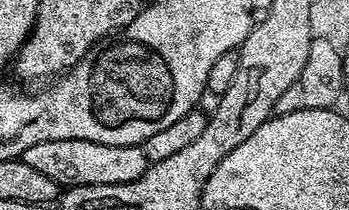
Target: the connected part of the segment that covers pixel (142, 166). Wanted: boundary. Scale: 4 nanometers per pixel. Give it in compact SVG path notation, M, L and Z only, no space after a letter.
M51 139L51 143L35 143L23 151L20 160L55 179L62 187L130 183L139 179L151 164L140 145L108 145L91 143L87 139Z

